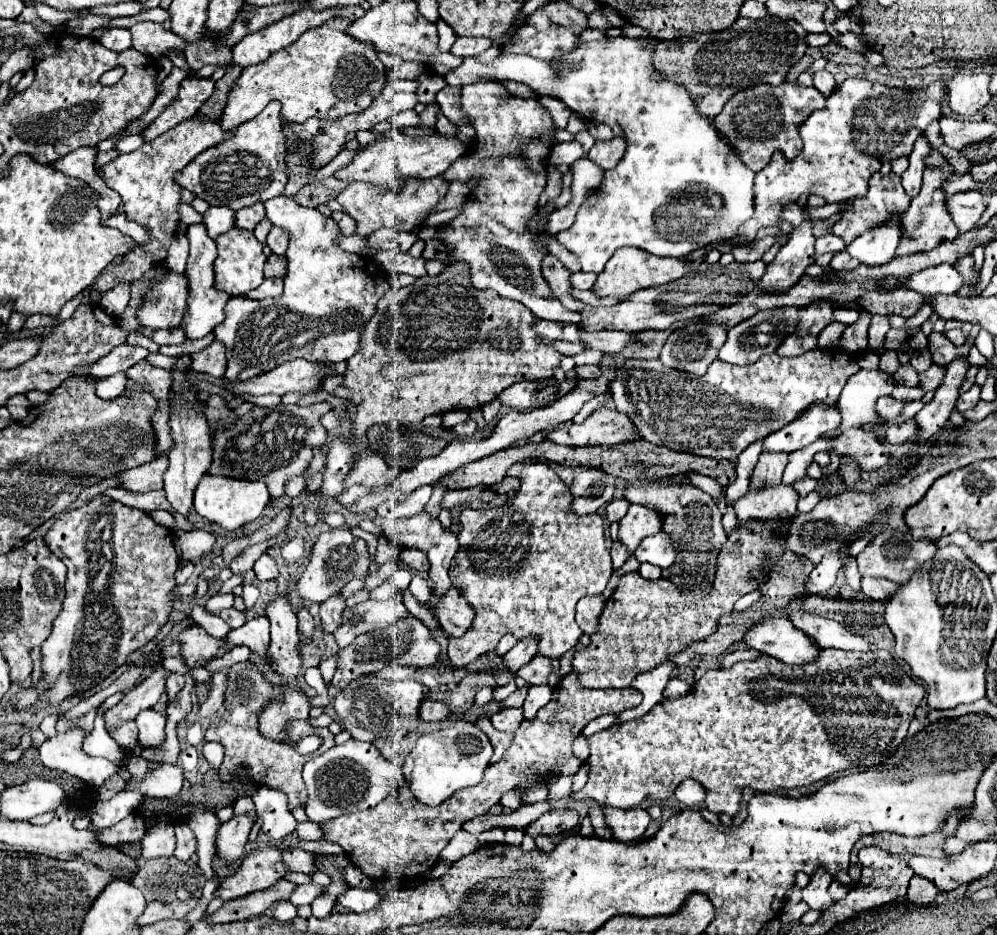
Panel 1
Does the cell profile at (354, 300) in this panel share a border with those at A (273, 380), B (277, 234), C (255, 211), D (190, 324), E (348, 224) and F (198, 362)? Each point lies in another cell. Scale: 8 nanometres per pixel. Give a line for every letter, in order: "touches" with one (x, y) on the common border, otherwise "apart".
A: touches (273, 368)
B: touches (287, 236)
C: touches (264, 209)
D: touches (224, 314)
E: touches (337, 225)
F: touches (225, 353)

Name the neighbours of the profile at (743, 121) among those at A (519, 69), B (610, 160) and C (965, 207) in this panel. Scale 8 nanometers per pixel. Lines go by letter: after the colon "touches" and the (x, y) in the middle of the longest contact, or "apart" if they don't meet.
A: touches (733, 145)
B: apart
C: apart

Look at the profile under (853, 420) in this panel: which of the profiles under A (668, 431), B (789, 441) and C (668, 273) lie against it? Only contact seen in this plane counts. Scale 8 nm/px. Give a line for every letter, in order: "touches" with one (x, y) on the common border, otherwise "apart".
A: touches (844, 385)
B: touches (840, 414)
C: apart

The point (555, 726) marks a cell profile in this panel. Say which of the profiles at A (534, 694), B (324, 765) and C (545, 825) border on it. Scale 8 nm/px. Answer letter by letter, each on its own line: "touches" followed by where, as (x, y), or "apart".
A: touches (542, 706)
B: touches (364, 809)
C: apart

